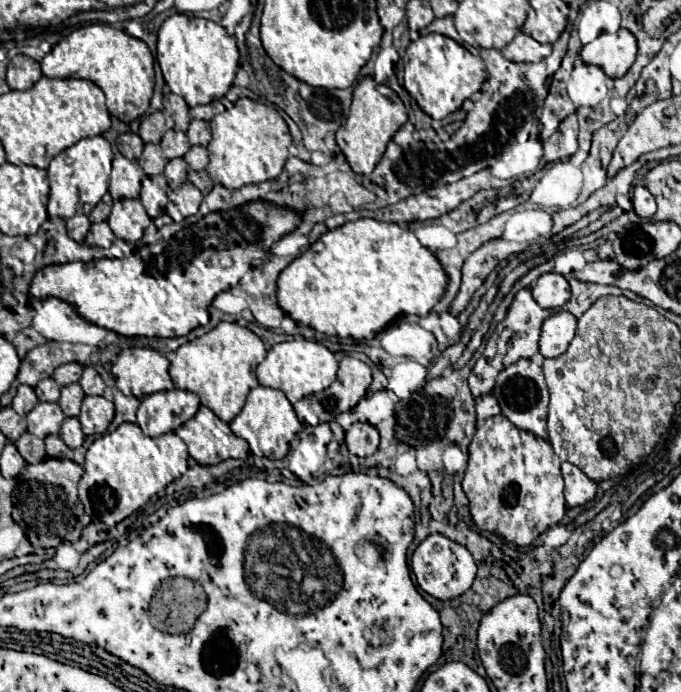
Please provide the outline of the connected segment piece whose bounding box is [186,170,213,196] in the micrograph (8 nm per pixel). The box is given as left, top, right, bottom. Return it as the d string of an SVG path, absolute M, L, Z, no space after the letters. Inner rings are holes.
M190 170L186 181L194 184L194 186L196 186L204 196L213 188L213 182L206 171L196 172L194 170Z

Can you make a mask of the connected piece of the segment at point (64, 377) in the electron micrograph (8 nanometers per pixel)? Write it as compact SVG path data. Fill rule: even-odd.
M64 364L60 368L54 370L54 380L60 384L60 386L68 386L68 384L74 384L78 382L82 376L82 366L80 364Z

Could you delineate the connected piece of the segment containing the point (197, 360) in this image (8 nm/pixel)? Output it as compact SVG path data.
M220 322L208 334L186 342L174 352L170 362L170 378L174 380L176 388L194 392L204 406L212 408L212 412L220 416L220 420L230 422L242 410L248 392L258 386L256 366L264 358L266 348L252 330L238 324Z

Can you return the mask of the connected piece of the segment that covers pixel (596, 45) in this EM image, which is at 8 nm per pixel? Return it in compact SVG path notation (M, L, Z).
M620 28L616 34L600 34L580 50L584 64L594 64L610 78L622 78L636 60L636 38Z

